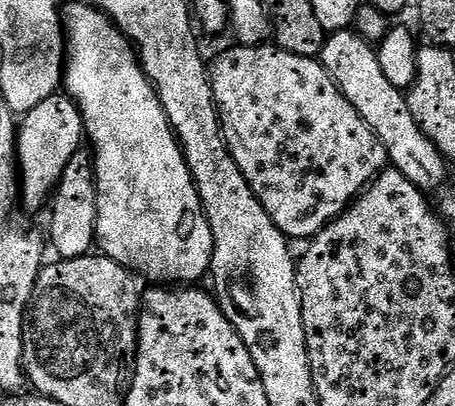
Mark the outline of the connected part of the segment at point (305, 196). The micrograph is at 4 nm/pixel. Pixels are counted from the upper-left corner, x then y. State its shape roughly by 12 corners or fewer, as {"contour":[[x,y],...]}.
{"contour":[[318,58],[209,69],[267,215],[312,239],[389,165]]}

